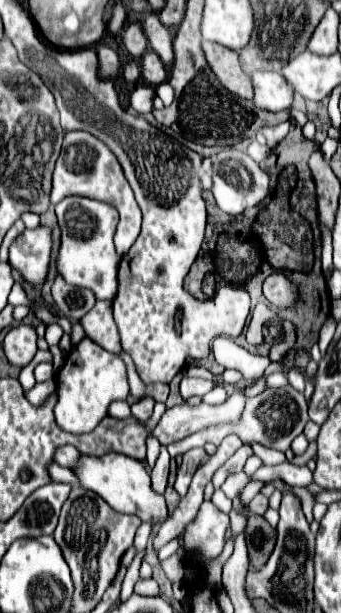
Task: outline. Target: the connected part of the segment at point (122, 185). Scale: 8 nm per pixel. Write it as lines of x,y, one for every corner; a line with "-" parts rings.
81,130
65,134
63,152
53,172
51,204
57,204
65,196
73,196
73,194
89,196
97,200
109,200
109,204
113,204
119,210
121,218
119,218
117,232
115,232
115,248
117,248
117,254
123,256
133,246
133,242
137,240
141,232
141,210
133,198
129,182
125,182
125,176
121,174
121,166
117,158
113,158
113,152
101,140
93,138
93,134
81,132

